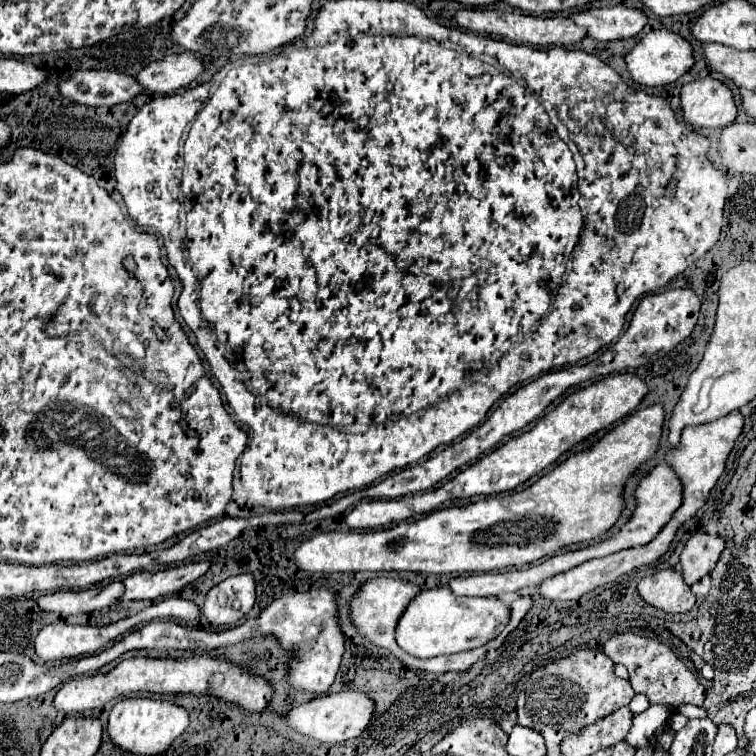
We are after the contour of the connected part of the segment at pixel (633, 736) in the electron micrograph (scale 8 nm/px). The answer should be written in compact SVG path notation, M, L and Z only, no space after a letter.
M651 705L647 711L633 717L633 725L625 737L625 743L631 747L643 747L649 743L649 737L669 721L671 709L665 705Z

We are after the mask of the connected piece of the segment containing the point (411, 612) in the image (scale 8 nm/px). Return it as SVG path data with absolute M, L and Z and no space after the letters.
M435 587L421 591L407 605L401 615L395 641L413 657L431 659L437 655L451 655L467 649L475 649L495 639L509 621L509 607L497 599L487 597L457 597L449 587Z

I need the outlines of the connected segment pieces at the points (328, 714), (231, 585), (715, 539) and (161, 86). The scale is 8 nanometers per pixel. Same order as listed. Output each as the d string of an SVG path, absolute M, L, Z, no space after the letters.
M341 691L331 693L325 697L317 697L309 703L303 703L295 709L291 709L285 717L285 723L305 737L311 737L319 743L341 743L347 739L355 739L361 735L361 731L369 725L369 719L373 715L373 701L361 693L361 691Z
M251 575L229 577L215 585L203 605L203 615L211 627L229 627L243 619L255 605L255 579Z
M693 533L681 553L681 569L683 569L685 583L693 585L703 575L711 573L723 549L725 549L725 543L719 535Z
M181 53L147 65L135 75L135 79L143 87L143 93L173 93L187 87L201 73L201 61L193 53Z

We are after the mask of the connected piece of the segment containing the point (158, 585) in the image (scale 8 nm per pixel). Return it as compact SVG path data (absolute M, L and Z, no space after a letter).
M201 561L201 563L187 563L181 567L163 569L155 573L149 571L133 573L123 581L125 593L119 597L119 601L137 601L137 599L145 601L145 599L173 595L181 591L185 585L199 579L207 569L209 569L209 561Z

